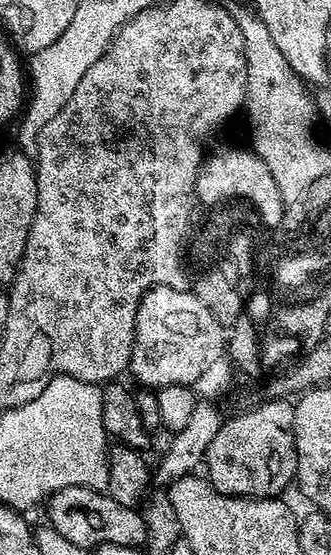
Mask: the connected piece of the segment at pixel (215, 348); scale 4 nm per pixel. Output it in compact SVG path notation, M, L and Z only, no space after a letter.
M159 285L144 292L135 323L135 340L130 354L128 373L142 387L158 390L165 385L194 385L208 375L212 366L220 363L227 348L227 332L210 313L194 291Z

